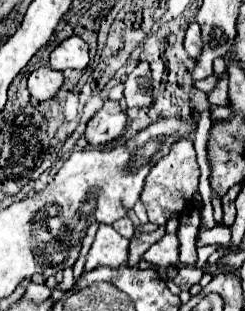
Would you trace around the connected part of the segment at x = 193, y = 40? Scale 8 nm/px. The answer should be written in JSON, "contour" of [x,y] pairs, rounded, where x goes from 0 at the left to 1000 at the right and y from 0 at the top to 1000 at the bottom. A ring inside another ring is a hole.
{"contour":[[[784,71],[784,77],[767,84],[767,96],[759,96],[759,116],[751,116],[751,154],[759,154],[759,167],[767,167],[784,186],[800,186],[800,180],[816,174],[816,161],[824,161],[816,90],[808,90],[800,71]]]}

